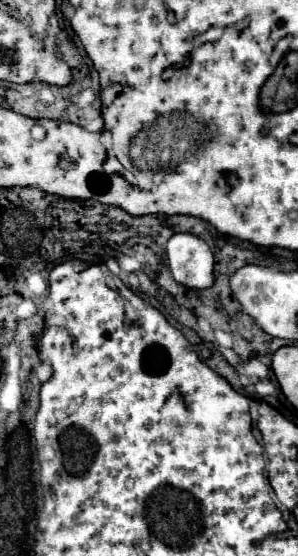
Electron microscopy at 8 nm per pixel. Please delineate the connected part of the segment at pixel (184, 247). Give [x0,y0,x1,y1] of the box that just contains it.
[166,234,214,290]

